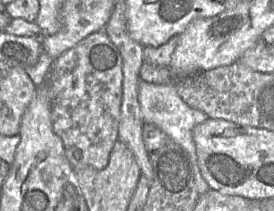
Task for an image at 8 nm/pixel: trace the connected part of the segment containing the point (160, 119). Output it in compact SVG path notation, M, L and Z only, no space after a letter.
M139 77L138 100L144 124L151 123L156 125L188 153L192 164L196 189L199 195L206 193L210 187L204 179L198 164L196 147L193 140L193 129L195 126L205 122L209 118L208 115L189 107L178 95L174 81L165 85L156 85L145 82Z

